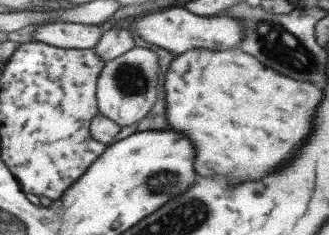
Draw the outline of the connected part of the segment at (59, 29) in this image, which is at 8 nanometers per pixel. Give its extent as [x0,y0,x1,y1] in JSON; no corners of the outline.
[33,21,104,49]

